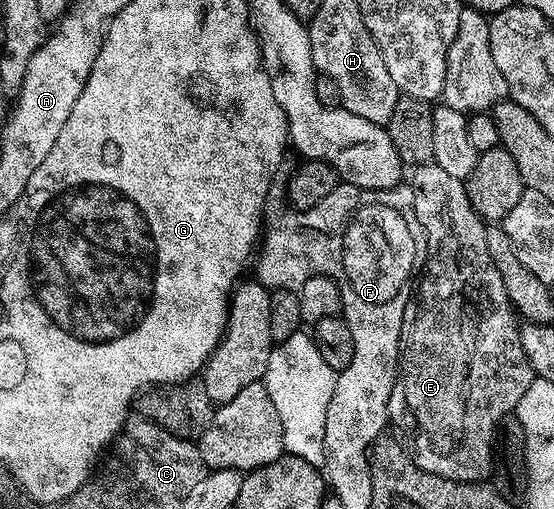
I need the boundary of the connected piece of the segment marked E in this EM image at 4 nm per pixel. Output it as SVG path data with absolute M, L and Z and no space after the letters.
M431 160L425 162L422 166L413 167L409 171L408 185L414 193L416 220L420 220L420 224L426 233L426 256L424 269L421 271L421 275L426 278L426 290L420 290L422 292L422 306L416 306L418 307L418 314L414 314L414 322L410 322L410 342L403 338L398 360L397 385L400 387L400 398L402 394L403 400L406 401L406 414L414 421L414 426L418 429L414 434L412 457L417 466L429 474L448 478L453 482L481 483L491 475L493 469L495 430L498 429L499 423L504 418L509 417L517 409L521 397L527 392L536 375L534 369L530 367L528 356L524 352L520 322L516 317L516 311L510 301L508 292L504 288L504 280L500 280L500 272L496 268L492 256L488 256L487 223L483 221L483 218L477 214L469 202L465 181L456 176L448 176L448 172L444 172L444 168L440 168Z

